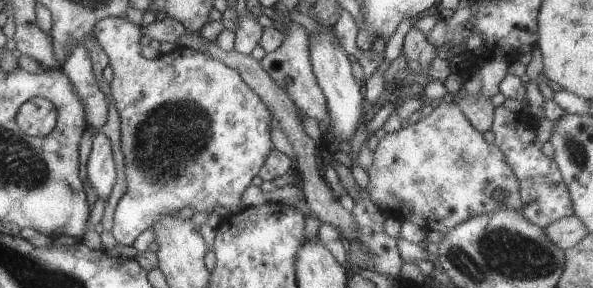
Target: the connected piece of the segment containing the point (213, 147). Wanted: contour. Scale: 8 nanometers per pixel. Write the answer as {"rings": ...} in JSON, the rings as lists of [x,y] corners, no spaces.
{"rings":[[[108,16],[94,24],[91,33],[94,34],[95,41],[105,51],[108,56],[109,65],[113,69],[113,78],[109,83],[111,87],[111,96],[117,107],[119,117],[119,134],[121,139],[121,152],[123,155],[123,165],[125,173],[125,182],[127,185],[126,191],[117,201],[114,213],[113,224],[111,228],[112,237],[117,244],[131,246],[132,242],[142,231],[149,229],[154,220],[166,214],[177,213],[178,210],[186,205],[189,205],[194,212],[210,213],[217,205],[225,207],[227,213],[235,214],[239,208],[239,199],[242,191],[248,187],[252,177],[257,175],[258,170],[262,167],[266,156],[272,149],[270,142],[270,133],[275,129],[271,113],[267,110],[266,105],[262,100],[242,81],[239,73],[221,61],[210,57],[208,54],[203,54],[201,51],[196,51],[190,48],[185,48],[180,45],[170,52],[159,54],[153,59],[146,59],[140,55],[140,24],[132,24],[125,16]]]}

